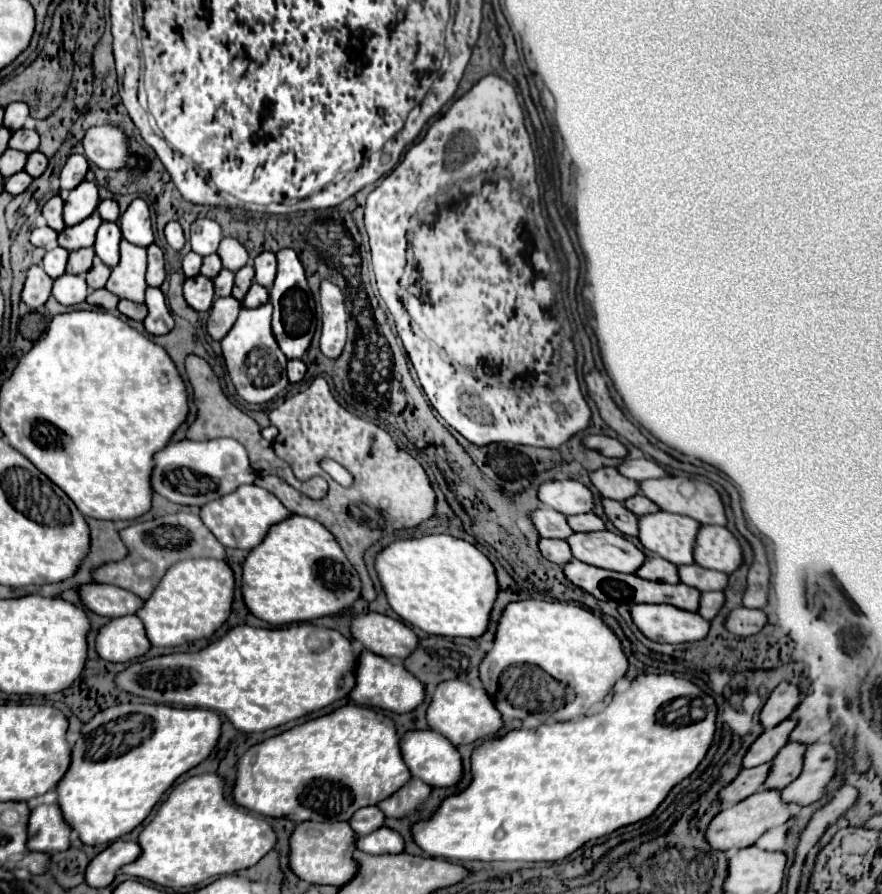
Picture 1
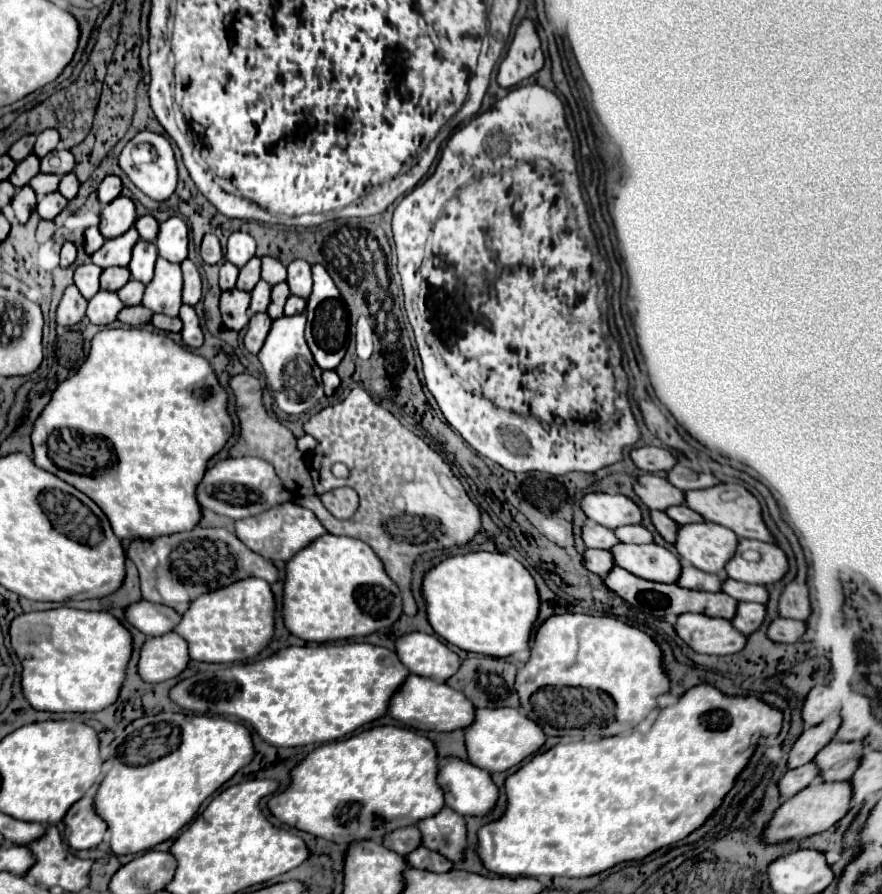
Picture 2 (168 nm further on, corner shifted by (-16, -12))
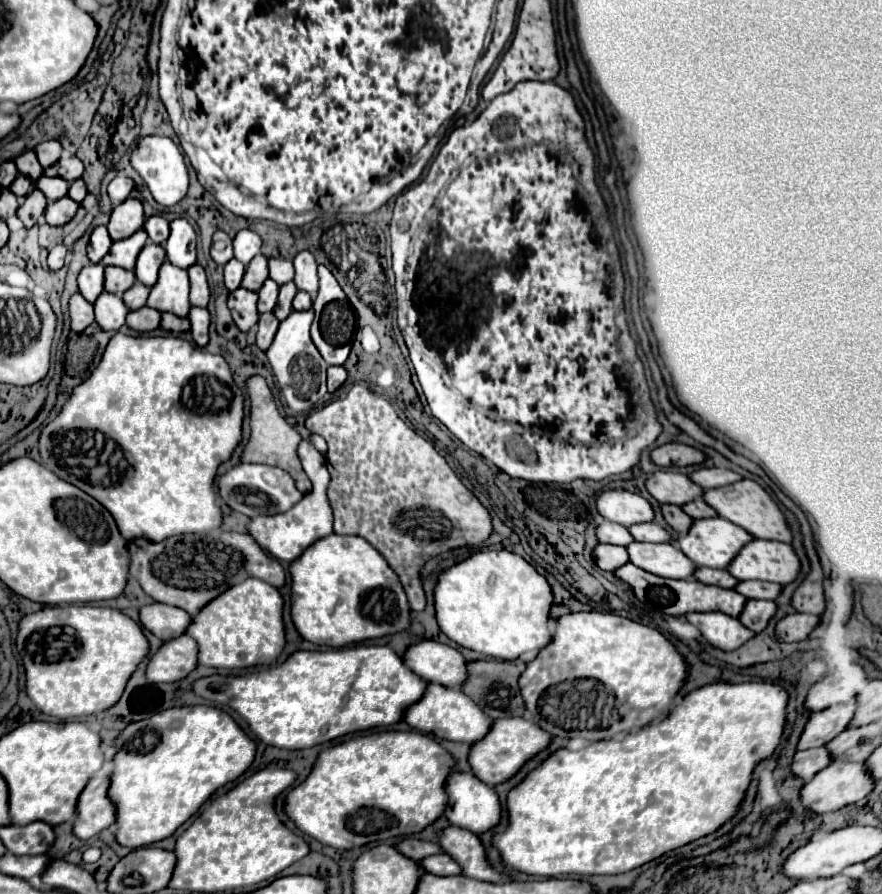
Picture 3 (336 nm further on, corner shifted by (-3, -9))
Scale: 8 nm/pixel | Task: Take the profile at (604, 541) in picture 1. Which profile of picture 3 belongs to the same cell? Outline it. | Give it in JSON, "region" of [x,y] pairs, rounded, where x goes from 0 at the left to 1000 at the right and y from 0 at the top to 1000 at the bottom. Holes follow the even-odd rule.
{"region":[[[718,606],[711,611],[715,629],[724,635],[752,647],[781,647],[790,633],[763,609]]]}

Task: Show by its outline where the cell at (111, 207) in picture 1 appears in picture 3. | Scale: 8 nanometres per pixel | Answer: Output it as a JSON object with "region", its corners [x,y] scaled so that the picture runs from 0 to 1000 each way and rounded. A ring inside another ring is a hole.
{"region":[[[171,242],[164,251],[164,257],[176,273],[187,273],[192,266],[192,246],[187,246],[185,242]]]}

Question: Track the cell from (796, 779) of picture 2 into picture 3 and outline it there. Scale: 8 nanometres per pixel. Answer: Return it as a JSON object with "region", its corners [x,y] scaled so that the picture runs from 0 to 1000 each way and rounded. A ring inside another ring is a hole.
{"region":[[[935,834],[917,837],[917,839],[908,839],[901,843],[897,861],[901,868],[910,870],[910,875],[917,875],[926,864],[940,857],[940,852],[942,852],[942,843]]]}

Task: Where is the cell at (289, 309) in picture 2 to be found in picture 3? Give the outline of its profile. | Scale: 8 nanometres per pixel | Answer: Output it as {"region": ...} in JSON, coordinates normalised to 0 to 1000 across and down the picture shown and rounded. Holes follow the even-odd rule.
{"region":[[[337,327],[334,336],[332,336],[332,345],[334,345],[334,347],[353,347],[353,342],[355,342],[353,329],[348,329],[348,327]]]}

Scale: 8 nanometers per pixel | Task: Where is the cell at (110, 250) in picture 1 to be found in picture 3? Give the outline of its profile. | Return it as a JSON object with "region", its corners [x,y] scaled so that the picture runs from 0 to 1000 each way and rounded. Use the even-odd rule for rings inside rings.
{"region":[[[167,273],[167,277],[162,277],[153,295],[155,313],[162,315],[164,320],[176,320],[185,293],[187,293],[187,280],[180,273]]]}

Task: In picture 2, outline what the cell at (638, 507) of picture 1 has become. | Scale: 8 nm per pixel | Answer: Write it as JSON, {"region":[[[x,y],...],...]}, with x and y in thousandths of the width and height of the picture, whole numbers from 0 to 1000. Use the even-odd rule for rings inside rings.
{"region":[[[762,565],[755,569],[755,576],[766,583],[769,587],[778,587],[778,585],[791,585],[796,583],[794,576],[789,576],[785,569],[780,569],[778,565]]]}

